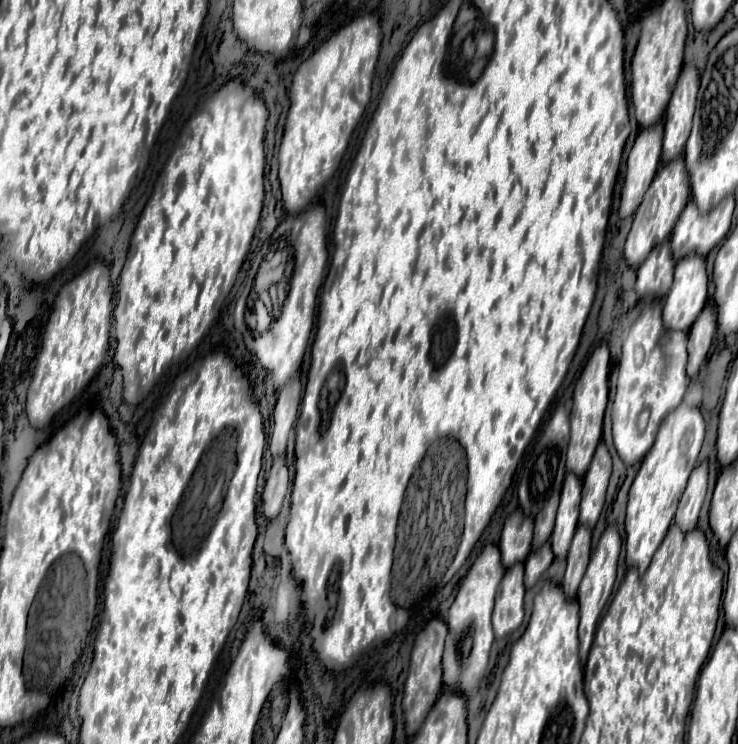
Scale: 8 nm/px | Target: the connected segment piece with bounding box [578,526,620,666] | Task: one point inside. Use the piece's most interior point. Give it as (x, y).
(596, 587)

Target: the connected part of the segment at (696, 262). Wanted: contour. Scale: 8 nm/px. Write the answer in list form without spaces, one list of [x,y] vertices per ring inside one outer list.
[[[686,256],[676,264],[674,284],[664,300],[666,328],[688,332],[708,304],[708,274],[702,256]]]

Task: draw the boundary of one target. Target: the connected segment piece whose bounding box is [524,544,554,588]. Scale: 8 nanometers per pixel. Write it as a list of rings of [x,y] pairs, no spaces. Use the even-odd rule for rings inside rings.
[[[544,544],[540,550],[532,552],[526,560],[526,576],[524,576],[524,584],[526,588],[534,588],[540,580],[540,576],[548,570],[548,566],[552,564],[554,554],[550,550],[550,544]]]

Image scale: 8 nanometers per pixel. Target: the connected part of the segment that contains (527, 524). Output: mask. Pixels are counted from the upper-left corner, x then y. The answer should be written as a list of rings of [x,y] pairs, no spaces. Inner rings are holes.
[[[516,510],[512,516],[508,516],[500,538],[504,568],[510,568],[526,560],[532,546],[532,528],[534,528],[534,518],[524,516],[522,510]]]

